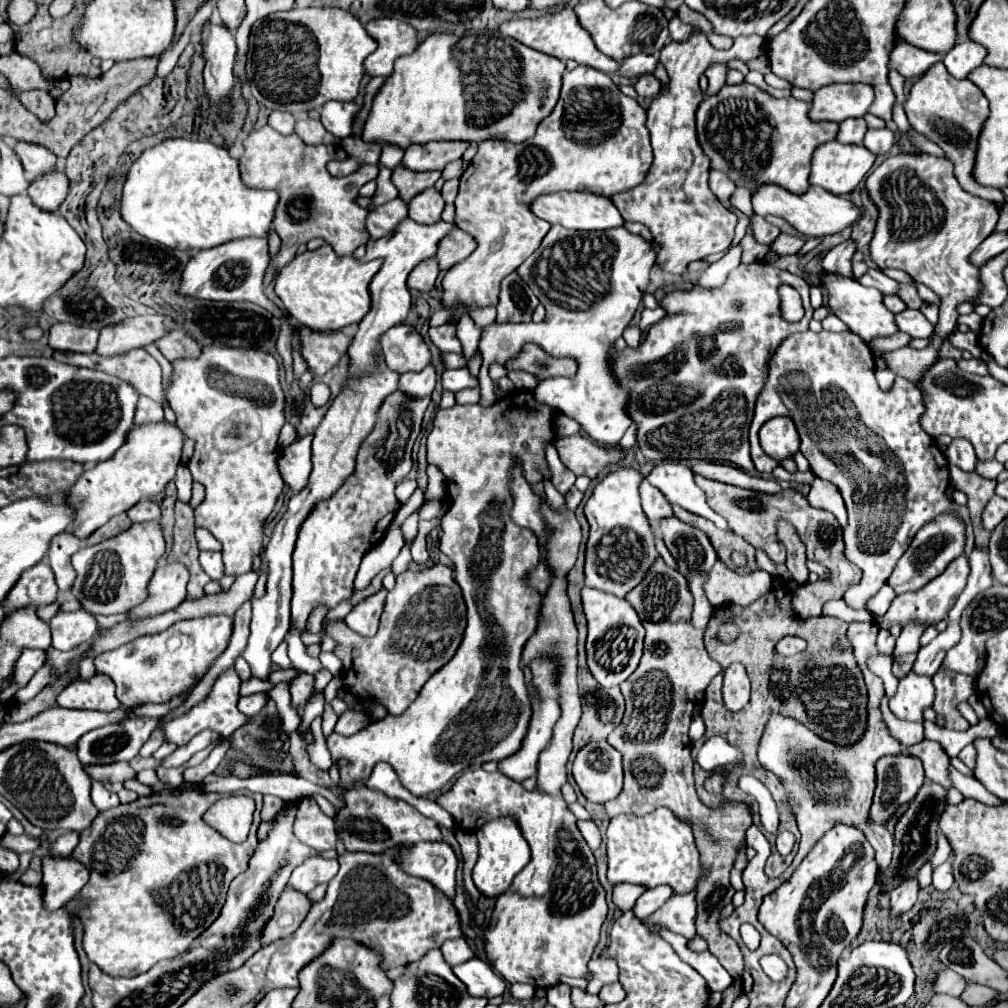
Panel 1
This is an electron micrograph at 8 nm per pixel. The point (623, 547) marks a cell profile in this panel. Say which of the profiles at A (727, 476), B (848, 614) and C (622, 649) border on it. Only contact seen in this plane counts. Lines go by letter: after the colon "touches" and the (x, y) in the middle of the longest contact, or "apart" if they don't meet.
A: apart
B: apart
C: touches (604, 591)

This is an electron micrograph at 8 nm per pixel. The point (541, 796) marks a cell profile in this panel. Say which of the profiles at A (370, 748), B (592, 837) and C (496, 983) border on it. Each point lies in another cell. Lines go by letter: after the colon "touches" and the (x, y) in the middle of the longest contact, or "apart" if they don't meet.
A: touches (522, 651)
B: touches (583, 836)
C: touches (497, 973)

